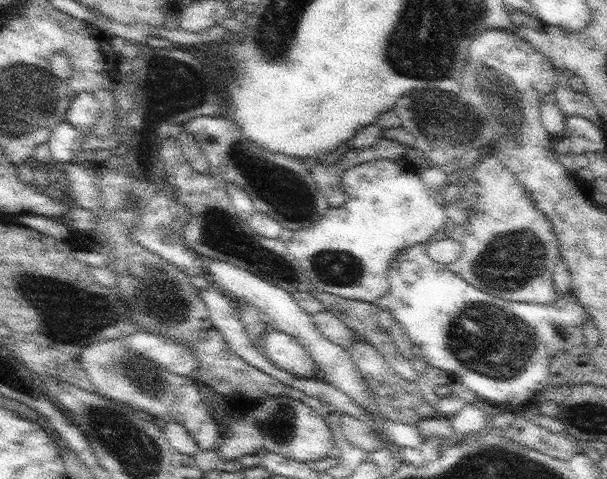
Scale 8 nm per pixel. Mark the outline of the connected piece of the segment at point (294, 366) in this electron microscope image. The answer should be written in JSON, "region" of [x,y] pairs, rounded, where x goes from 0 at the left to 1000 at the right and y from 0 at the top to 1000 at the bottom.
{"region":[[[450,687],[438,693],[430,727],[460,768],[502,789],[521,789],[526,768],[511,735],[484,701]]]}

